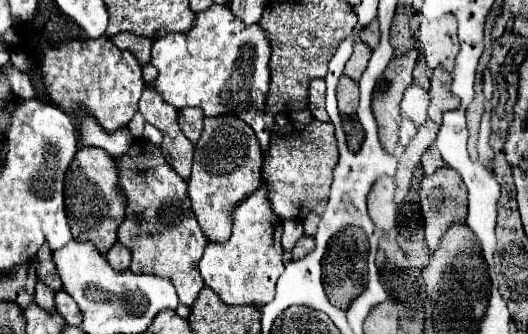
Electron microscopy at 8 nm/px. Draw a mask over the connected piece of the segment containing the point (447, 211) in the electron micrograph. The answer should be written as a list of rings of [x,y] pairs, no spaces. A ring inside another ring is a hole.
[[[449,167],[437,169],[433,175],[425,175],[421,181],[421,213],[425,217],[425,239],[427,247],[435,251],[441,237],[453,223],[467,219],[467,189],[461,181],[461,175]]]

